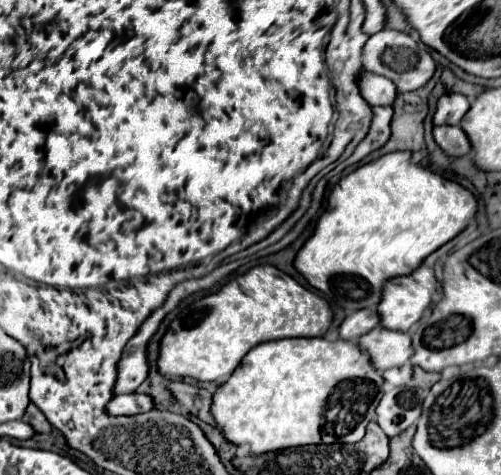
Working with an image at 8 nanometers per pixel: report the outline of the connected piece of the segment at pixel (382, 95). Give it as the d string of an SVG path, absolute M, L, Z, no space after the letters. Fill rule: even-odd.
M365 73L361 77L361 95L363 99L377 107L377 105L393 105L393 97L397 97L397 87L393 81L375 75L375 73Z

